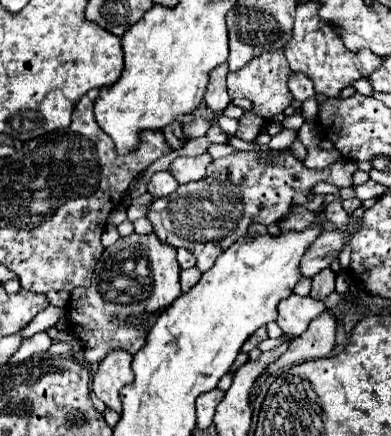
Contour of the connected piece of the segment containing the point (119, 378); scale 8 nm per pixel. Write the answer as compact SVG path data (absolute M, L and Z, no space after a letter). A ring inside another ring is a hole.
M116 348L98 364L98 370L92 380L92 390L96 392L96 396L116 412L120 412L118 390L126 384L132 384L134 380L130 362L132 354L122 348Z

